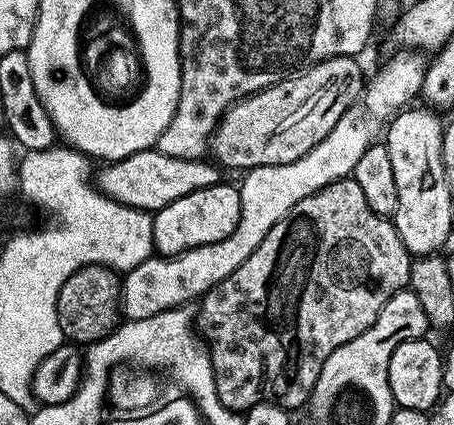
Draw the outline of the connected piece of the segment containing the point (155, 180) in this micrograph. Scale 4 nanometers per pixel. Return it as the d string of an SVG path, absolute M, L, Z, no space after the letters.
M155 149L131 153L131 157L106 162L102 167L105 168L95 175L98 191L117 203L150 213L171 205L171 201L179 201L179 197L187 197L187 193L195 193L195 189L207 189L223 179L222 168L208 158L167 157L167 153L159 153Z

